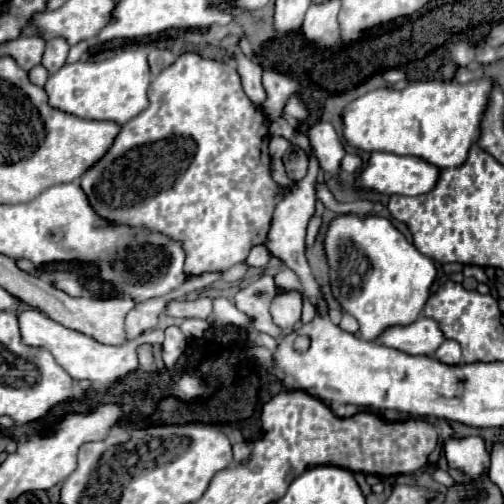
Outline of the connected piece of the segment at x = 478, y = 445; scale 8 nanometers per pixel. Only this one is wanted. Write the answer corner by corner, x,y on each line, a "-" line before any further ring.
481,437
447,439
445,459
449,467
467,471
467,475
473,477
481,477
481,473
487,473
489,467
489,451
485,449
485,441

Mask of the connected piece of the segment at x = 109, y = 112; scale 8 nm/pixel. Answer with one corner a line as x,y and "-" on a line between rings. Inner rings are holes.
125,47
115,57
99,63
77,61
73,65
63,65
57,73
49,77
45,91
49,95
49,105
55,109
77,115
81,119
115,121
123,125
147,107
149,83
151,71
147,63
147,53
139,47

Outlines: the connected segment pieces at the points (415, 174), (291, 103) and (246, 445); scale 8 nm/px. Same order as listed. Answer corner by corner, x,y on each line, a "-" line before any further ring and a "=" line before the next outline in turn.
373,151
369,163
365,165
365,169
361,171
359,179
357,179
357,187
361,189
375,189
379,193
385,195
421,195
421,193
429,193
437,179
441,175
441,169
437,165
427,163
425,159
419,157
401,157
395,153
387,153
387,151
=
293,93
293,95
287,99
283,113
285,113
287,117
291,117
293,121
299,121
299,123
303,123
303,121
309,117
307,107
305,107
305,103
301,101
301,97
299,97
297,93
=
241,441
241,443
235,443
235,445
233,445
233,457
235,457
235,463
241,463
241,461
249,459
251,449
253,449
253,441

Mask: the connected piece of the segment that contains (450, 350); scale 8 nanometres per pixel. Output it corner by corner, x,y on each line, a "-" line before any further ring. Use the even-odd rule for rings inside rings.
447,339
443,341
437,351
433,353
433,357
439,361
439,363
445,363
449,367
457,367
463,363
463,353
461,353
461,345
453,339

